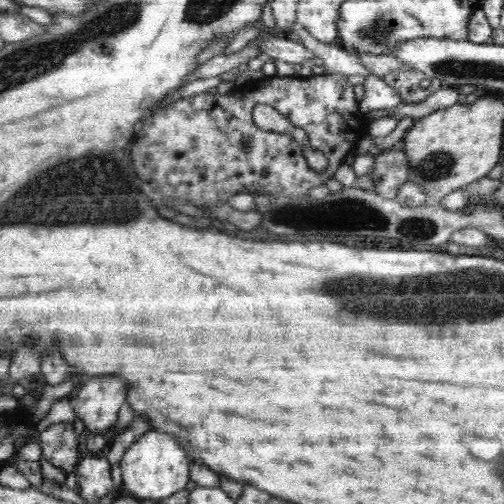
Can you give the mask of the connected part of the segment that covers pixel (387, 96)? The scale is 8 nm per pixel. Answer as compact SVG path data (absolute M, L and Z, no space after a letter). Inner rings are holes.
M368 75L364 77L364 98L360 101L360 110L370 112L371 110L380 110L394 108L406 102L401 100L394 88L388 86L382 78Z

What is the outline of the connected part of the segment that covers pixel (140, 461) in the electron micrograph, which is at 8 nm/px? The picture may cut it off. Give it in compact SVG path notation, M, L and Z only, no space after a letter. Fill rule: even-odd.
M146 432L139 436L132 446L125 450L119 460L122 472L123 485L139 500L152 499L160 501L186 488L190 482L190 458L184 454L184 448L172 438L172 434L156 434Z

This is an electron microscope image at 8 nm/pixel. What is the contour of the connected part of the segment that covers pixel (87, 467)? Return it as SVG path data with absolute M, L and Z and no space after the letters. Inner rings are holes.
M87 454L81 457L71 479L76 480L86 502L97 502L114 489L112 463L102 455Z

